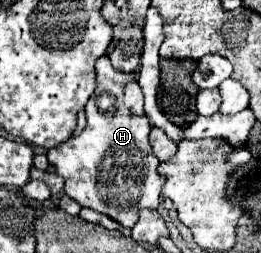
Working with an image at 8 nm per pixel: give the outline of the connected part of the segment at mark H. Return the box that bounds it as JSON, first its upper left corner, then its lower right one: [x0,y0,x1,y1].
[46,55,166,229]

